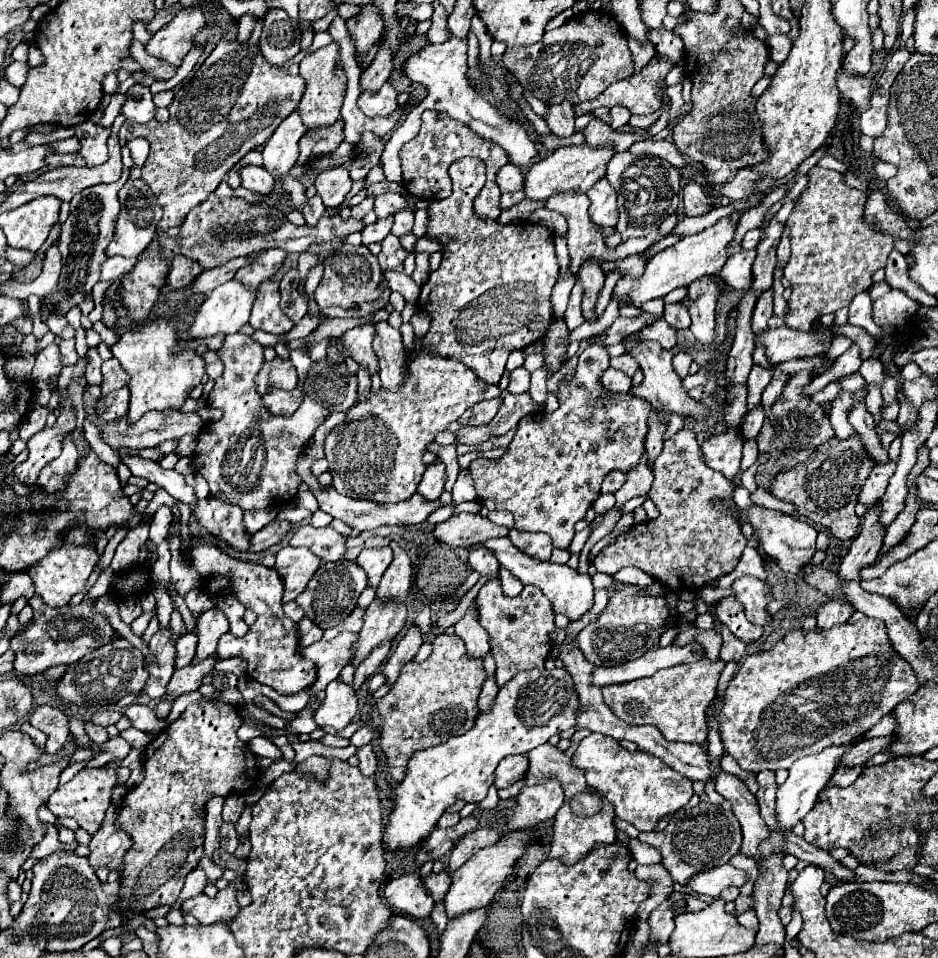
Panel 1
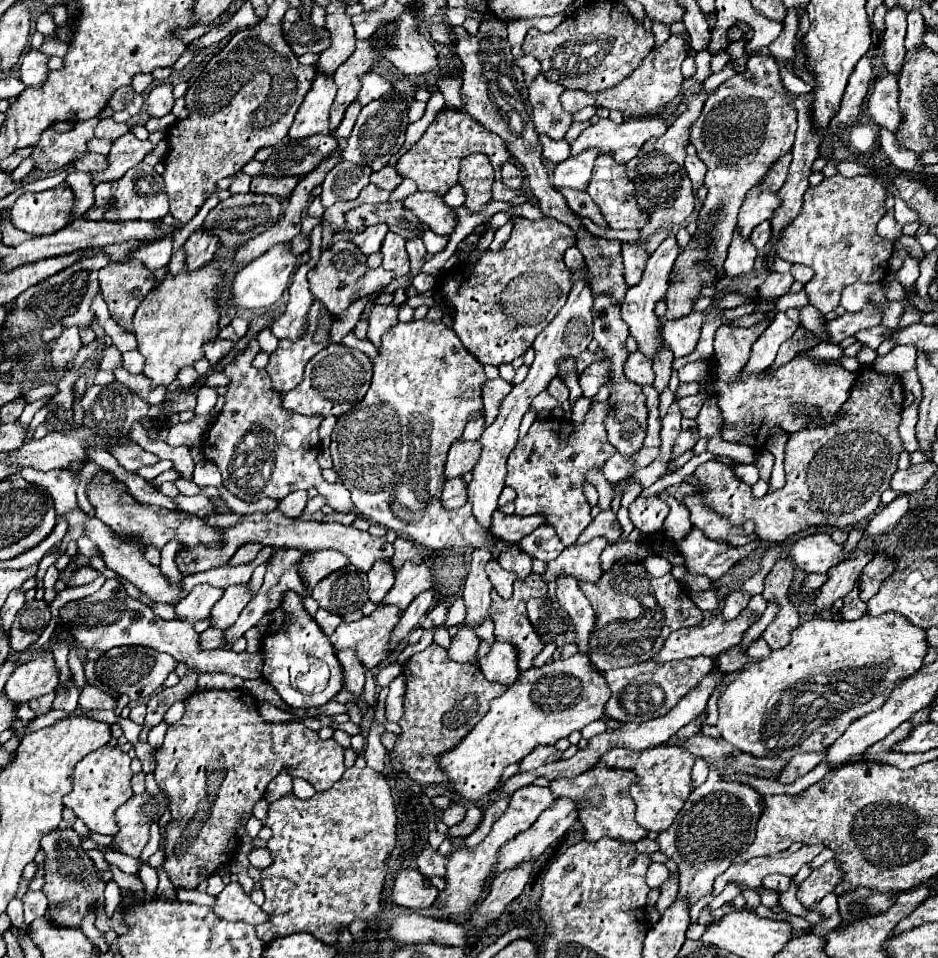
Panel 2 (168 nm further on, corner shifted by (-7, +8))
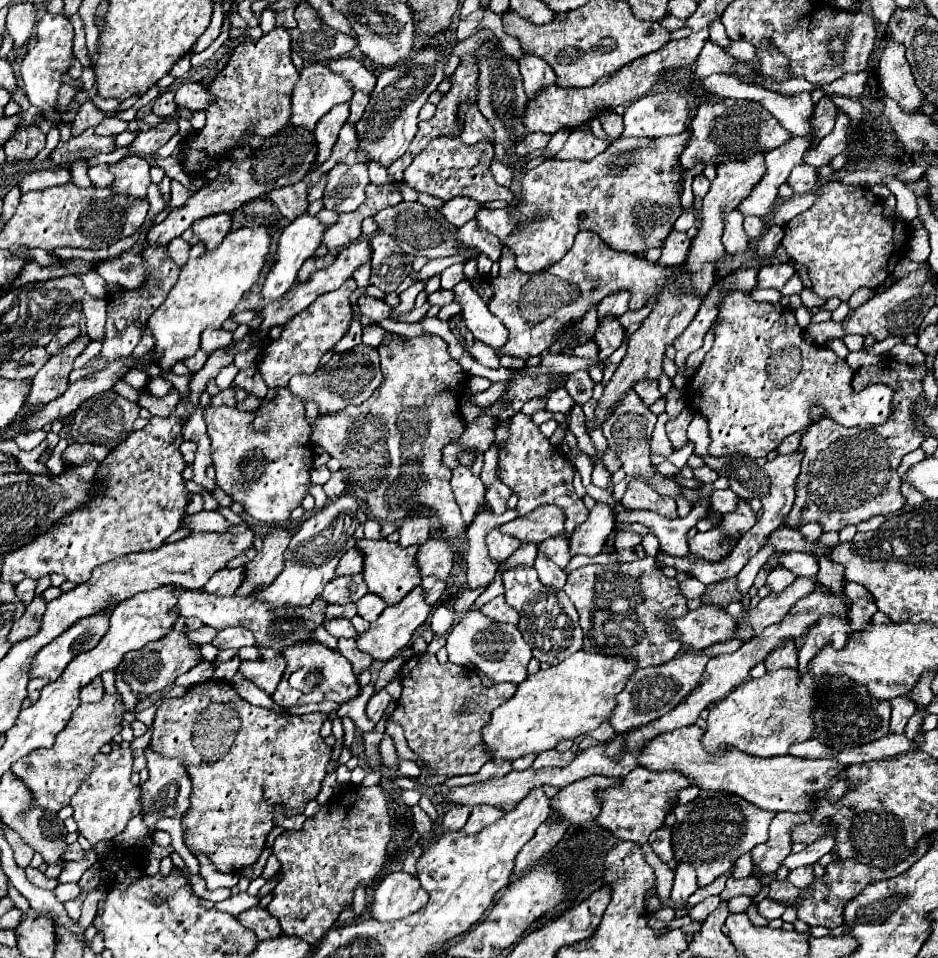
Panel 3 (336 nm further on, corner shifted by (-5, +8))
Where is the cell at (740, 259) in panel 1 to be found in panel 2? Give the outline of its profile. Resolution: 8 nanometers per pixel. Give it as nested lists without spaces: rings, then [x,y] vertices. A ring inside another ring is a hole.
[[[734,233],[732,245],[728,249],[728,257],[724,263],[726,275],[730,277],[744,277],[752,271],[754,259],[756,259],[756,247],[750,243],[750,239],[742,239],[738,233]]]

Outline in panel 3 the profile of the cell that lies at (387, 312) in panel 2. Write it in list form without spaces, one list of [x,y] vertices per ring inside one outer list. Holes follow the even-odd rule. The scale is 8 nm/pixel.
[[[364,293],[364,295],[358,297],[358,307],[360,307],[362,315],[366,315],[366,317],[370,317],[370,319],[374,319],[374,321],[388,319],[390,309],[392,309],[386,301],[374,299],[374,297],[370,297],[368,293]]]

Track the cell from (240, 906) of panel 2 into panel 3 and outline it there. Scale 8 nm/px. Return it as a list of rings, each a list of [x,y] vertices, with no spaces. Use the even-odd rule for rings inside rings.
[[[252,907],[244,913],[240,913],[238,921],[242,921],[242,925],[246,929],[256,933],[258,941],[266,941],[266,939],[274,939],[274,937],[282,935],[282,929],[280,929],[280,923],[276,921],[276,917],[272,917],[262,907]]]

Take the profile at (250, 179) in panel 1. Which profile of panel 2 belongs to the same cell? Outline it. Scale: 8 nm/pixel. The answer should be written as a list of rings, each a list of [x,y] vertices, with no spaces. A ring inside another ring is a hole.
[[[256,175],[252,177],[252,193],[268,193],[268,195],[280,195],[280,197],[288,197],[296,183],[300,181],[300,177],[262,177]]]

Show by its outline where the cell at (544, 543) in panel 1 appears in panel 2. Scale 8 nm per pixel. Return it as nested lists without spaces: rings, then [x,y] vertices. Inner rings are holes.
[[[540,525],[530,535],[522,537],[518,541],[518,547],[524,553],[528,553],[528,555],[532,555],[532,557],[536,557],[536,559],[540,559],[544,563],[558,557],[562,553],[562,549],[564,549],[564,545],[558,539],[554,527],[550,527],[550,525]]]

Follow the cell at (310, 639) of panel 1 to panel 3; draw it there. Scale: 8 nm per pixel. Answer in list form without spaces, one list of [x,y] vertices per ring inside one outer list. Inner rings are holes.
[[[328,605],[328,619],[336,619],[336,617],[346,617],[346,619],[352,619],[356,615],[356,605]]]

